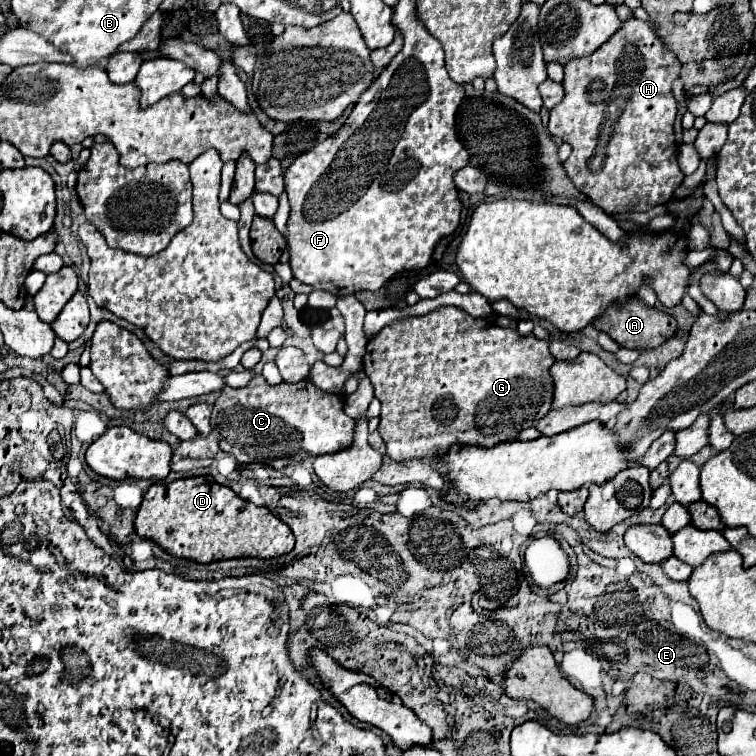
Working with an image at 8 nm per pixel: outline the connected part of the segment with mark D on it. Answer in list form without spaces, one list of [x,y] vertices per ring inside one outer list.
[[[208,475],[150,485],[136,513],[134,529],[170,555],[196,563],[241,557],[270,559],[294,549],[294,533],[286,523],[266,507],[240,499],[232,489],[218,485]]]

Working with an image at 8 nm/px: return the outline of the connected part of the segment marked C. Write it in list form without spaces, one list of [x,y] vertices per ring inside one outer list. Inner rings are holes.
[[[256,375],[246,387],[224,387],[212,407],[212,431],[218,435],[220,449],[234,455],[238,463],[264,463],[278,471],[308,457],[320,457],[348,449],[354,441],[356,421],[344,413],[344,397],[338,393],[320,391],[310,379],[300,383],[270,385],[262,375]]]

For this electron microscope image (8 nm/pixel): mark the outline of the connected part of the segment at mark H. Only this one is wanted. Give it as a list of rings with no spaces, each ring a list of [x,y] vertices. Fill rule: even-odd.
[[[628,17],[622,23],[622,29],[618,29],[606,45],[598,47],[588,57],[570,61],[570,65],[564,67],[564,73],[562,85],[566,97],[550,109],[548,129],[554,137],[572,145],[572,155],[564,161],[564,171],[576,189],[610,215],[626,213],[630,209],[646,211],[646,207],[664,205],[684,179],[684,173],[674,157],[676,101],[672,95],[672,85],[680,77],[680,61],[676,55],[664,47],[646,21]]]

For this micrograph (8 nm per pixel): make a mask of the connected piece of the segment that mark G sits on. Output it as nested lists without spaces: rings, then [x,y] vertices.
[[[452,305],[440,307],[440,309],[430,311],[428,315],[422,315],[422,317],[412,317],[412,319],[408,317],[408,319],[402,319],[402,321],[394,321],[392,325],[384,327],[376,337],[372,337],[368,341],[366,355],[364,355],[364,371],[366,371],[366,375],[370,377],[370,381],[374,385],[374,395],[382,403],[378,433],[384,439],[388,457],[392,457],[396,461],[412,461],[412,459],[418,459],[418,461],[440,461],[440,457],[446,455],[448,449],[452,445],[456,445],[456,443],[458,445],[476,445],[476,447],[494,447],[498,443],[514,439],[518,431],[532,427],[540,417],[544,417],[550,411],[552,379],[548,375],[548,369],[550,369],[550,365],[554,361],[556,359],[548,351],[548,341],[540,341],[534,335],[522,337],[518,331],[502,329],[502,327],[498,327],[492,321],[474,319],[464,309],[458,309],[458,307],[452,307]]]

